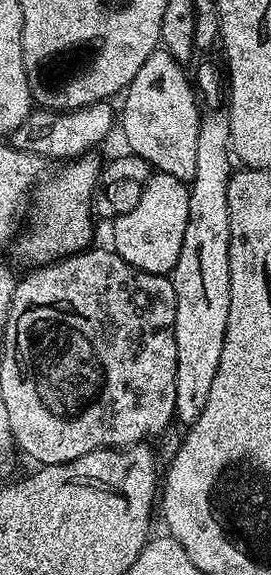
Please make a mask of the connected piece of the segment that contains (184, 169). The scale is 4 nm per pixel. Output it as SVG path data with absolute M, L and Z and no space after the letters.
M162 47L153 51L141 63L137 75L122 94L121 129L127 140L126 148L150 163L152 170L168 173L189 183L197 171L197 131L201 105L195 102L196 90L190 76L183 74L184 66Z

